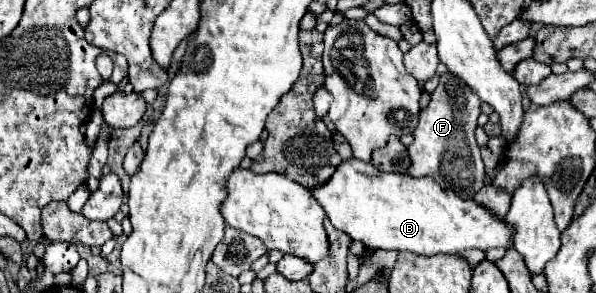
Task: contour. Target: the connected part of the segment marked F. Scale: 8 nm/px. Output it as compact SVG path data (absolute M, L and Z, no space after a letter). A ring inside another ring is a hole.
M442 77L440 85L432 93L428 107L420 113L420 123L414 129L414 143L408 147L412 165L408 173L412 177L430 177L440 187L454 189L458 195L472 199L486 179L484 163L480 157L480 149L476 145L476 119L480 115L482 101L466 83L458 81L456 77ZM448 85L458 87L458 95L448 95Z

